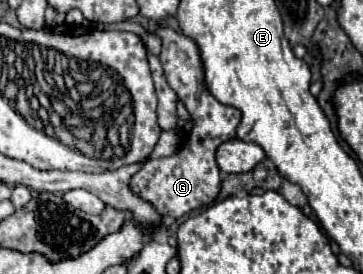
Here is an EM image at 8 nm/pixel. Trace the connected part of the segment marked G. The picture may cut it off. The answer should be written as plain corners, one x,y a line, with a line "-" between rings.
169,27
155,29
157,37
163,41
163,51
159,55
165,77
169,87
177,93
177,97
183,101
185,109
189,111
189,117
193,121
191,131
187,133
183,145
169,157
159,157
147,161
129,181
129,189
139,195
143,201
151,203
153,209
159,215
169,217
183,217
193,209
211,205
221,189
221,171
215,161
215,151
221,143
237,137
237,127
241,123
241,111
229,105
219,103
207,89
205,77
203,77
203,63
199,55
197,43

